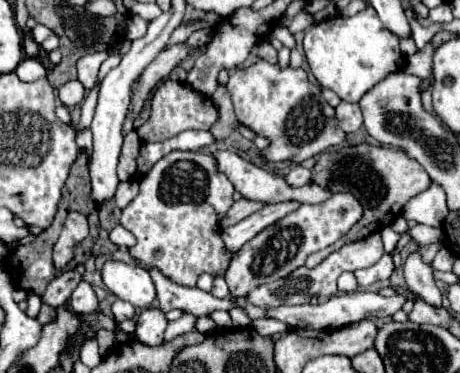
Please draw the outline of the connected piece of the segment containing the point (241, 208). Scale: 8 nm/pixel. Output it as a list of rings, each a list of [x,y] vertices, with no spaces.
[[[240,198],[238,202],[234,202],[234,206],[228,210],[228,214],[220,220],[220,226],[222,228],[228,228],[232,224],[238,224],[240,220],[248,218],[250,214],[258,212],[262,206],[266,206],[264,202],[254,202],[254,200],[246,200],[246,198]]]

